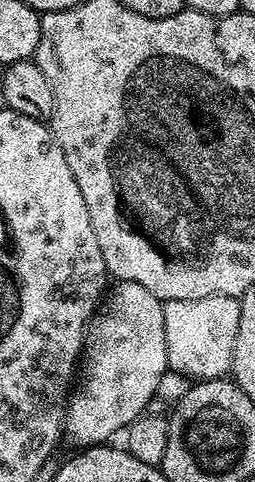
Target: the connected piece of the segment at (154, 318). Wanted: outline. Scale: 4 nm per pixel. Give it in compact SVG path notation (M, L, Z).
M133 281L116 282L115 287L110 288L109 294L104 298L96 316L89 324L89 330L85 336L83 344L83 354L81 356L81 374L78 376L77 382L74 384L73 390L69 396L67 404L67 422L65 424L65 435L69 440L72 439L76 443L76 448L86 449L96 445L106 444L115 434L126 429L134 419L138 419L140 415L148 410L147 407L151 403L151 399L156 398L155 390L157 389L157 381L161 381L161 377L169 370L167 366L167 346L165 345L165 317L163 316L163 303L153 293L149 293L149 289L145 289L145 285L134 283Z

